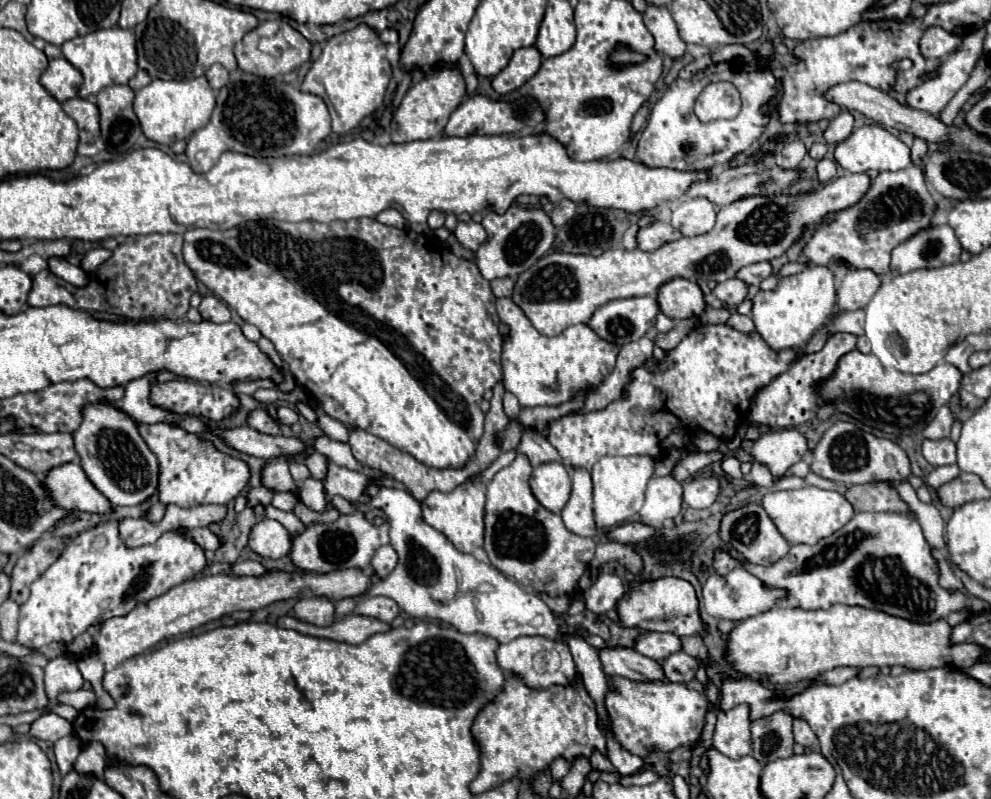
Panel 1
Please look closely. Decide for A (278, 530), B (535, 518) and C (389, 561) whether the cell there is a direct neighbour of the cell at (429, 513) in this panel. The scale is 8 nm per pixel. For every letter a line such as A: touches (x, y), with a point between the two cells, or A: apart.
A: apart
B: touches (484, 517)
C: apart

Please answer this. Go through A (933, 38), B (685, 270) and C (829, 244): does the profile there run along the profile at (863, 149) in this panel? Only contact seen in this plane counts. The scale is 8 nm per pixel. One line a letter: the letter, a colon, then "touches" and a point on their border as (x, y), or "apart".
A: apart
B: touches (854, 172)
C: touches (901, 169)

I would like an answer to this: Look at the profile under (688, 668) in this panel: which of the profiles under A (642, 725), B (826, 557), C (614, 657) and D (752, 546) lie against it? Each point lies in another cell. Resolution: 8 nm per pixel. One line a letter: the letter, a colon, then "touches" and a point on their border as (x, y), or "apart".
A: touches (677, 682)
B: apart
C: touches (663, 672)
D: apart

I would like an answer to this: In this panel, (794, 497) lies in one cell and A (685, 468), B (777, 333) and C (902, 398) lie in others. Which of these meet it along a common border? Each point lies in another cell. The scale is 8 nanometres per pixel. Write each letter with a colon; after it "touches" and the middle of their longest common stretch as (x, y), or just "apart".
A: apart
B: apart
C: apart

